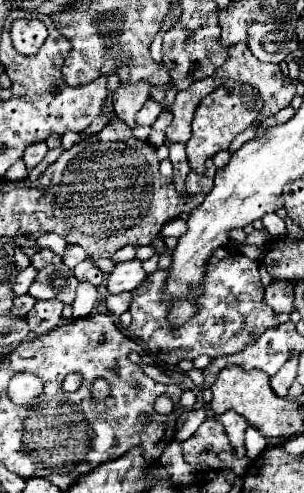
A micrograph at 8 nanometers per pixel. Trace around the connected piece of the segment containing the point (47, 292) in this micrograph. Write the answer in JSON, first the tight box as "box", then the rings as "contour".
{"box":[27,264,79,304],"contour":[[[51,264],[37,272],[37,278],[27,294],[31,294],[37,300],[57,298],[65,304],[71,304],[75,300],[77,284],[79,282],[75,280],[73,270],[69,270],[65,264]]]}

